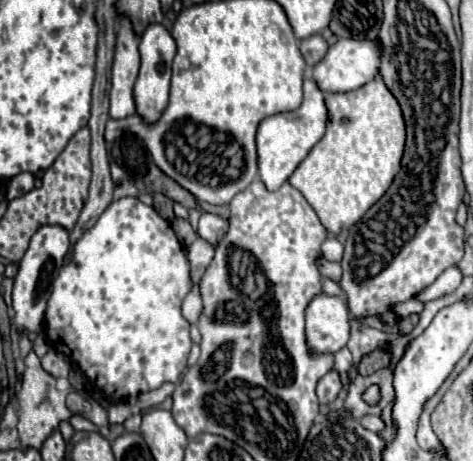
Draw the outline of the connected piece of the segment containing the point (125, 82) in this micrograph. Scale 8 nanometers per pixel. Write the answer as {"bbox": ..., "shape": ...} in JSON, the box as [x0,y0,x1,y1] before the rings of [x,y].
{"bbox":[109,18,139,120],"shape":[[[121,18],[117,32],[117,48],[113,62],[113,86],[111,86],[111,108],[109,116],[115,120],[127,118],[137,112],[133,98],[133,84],[139,72],[139,38],[127,18]]]}

